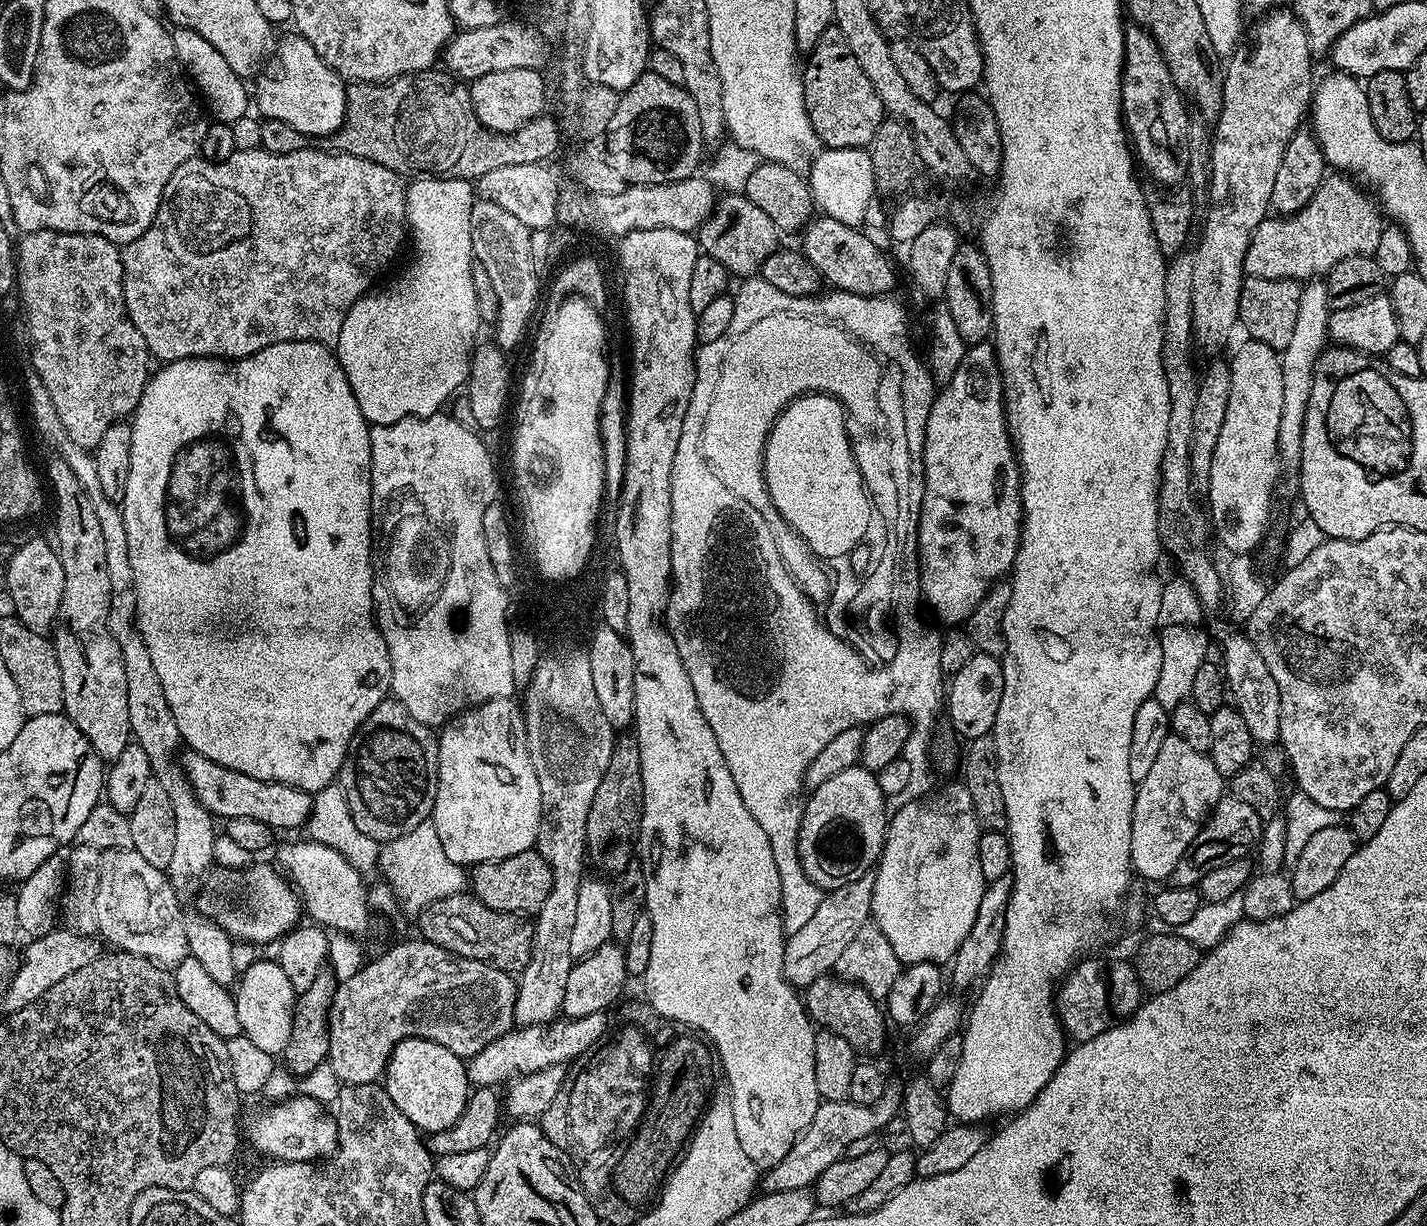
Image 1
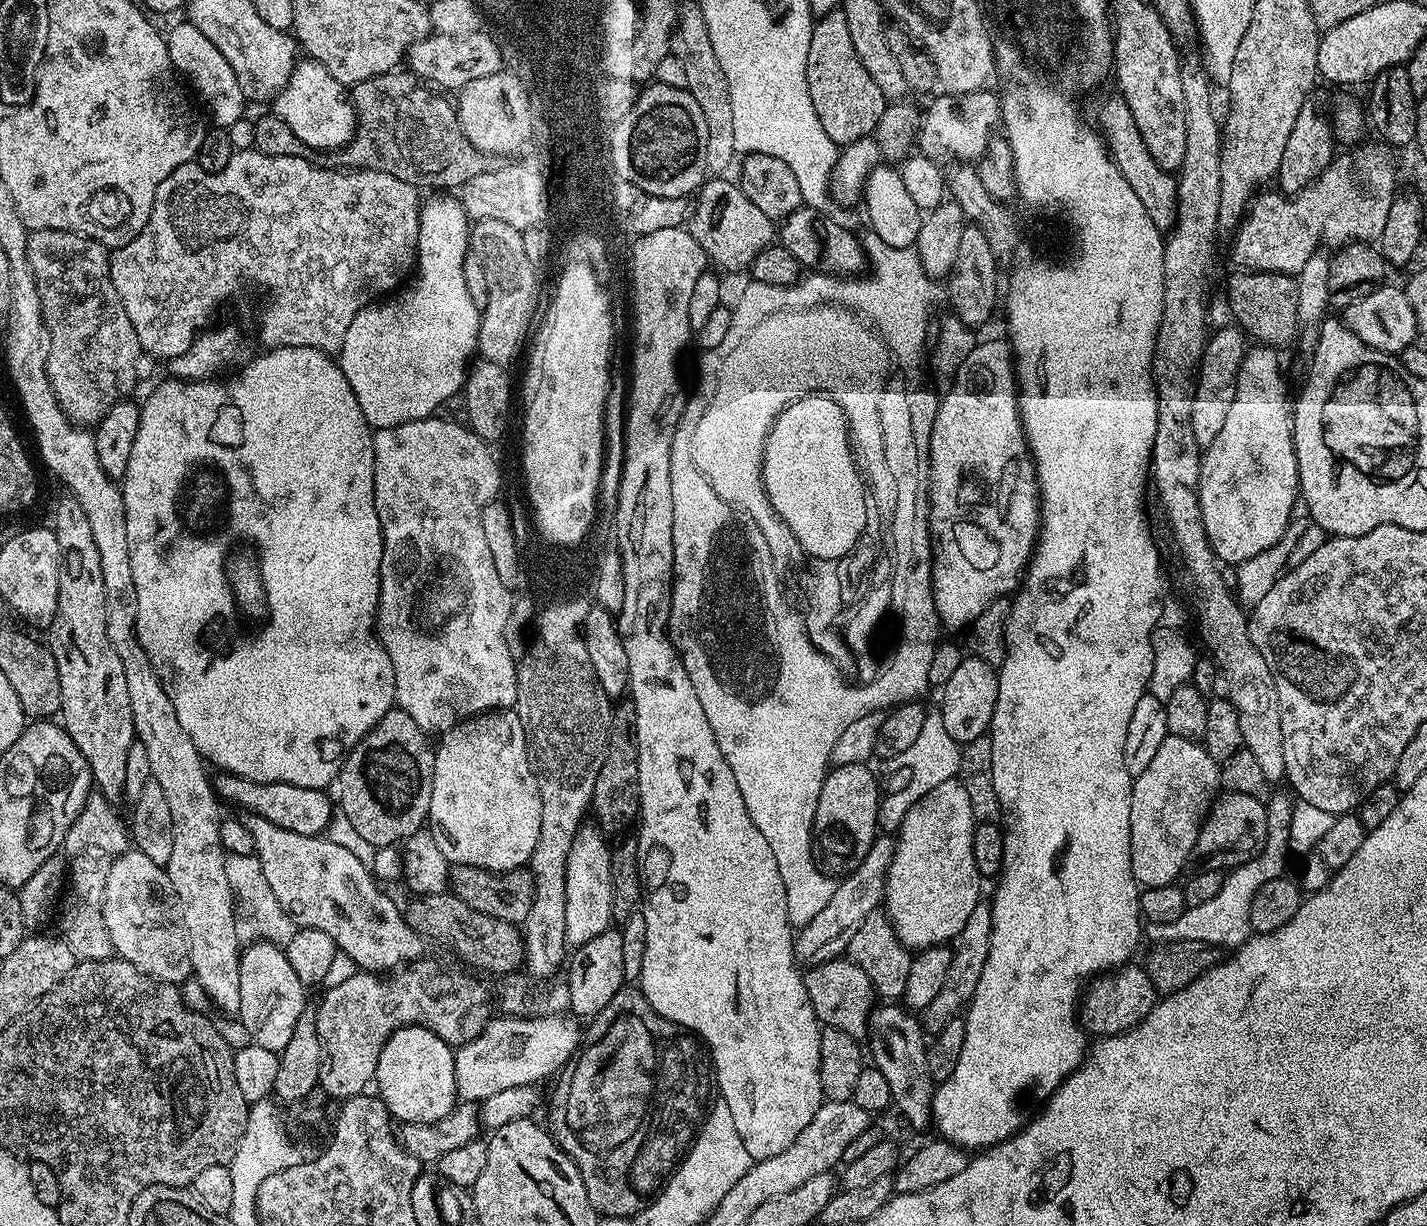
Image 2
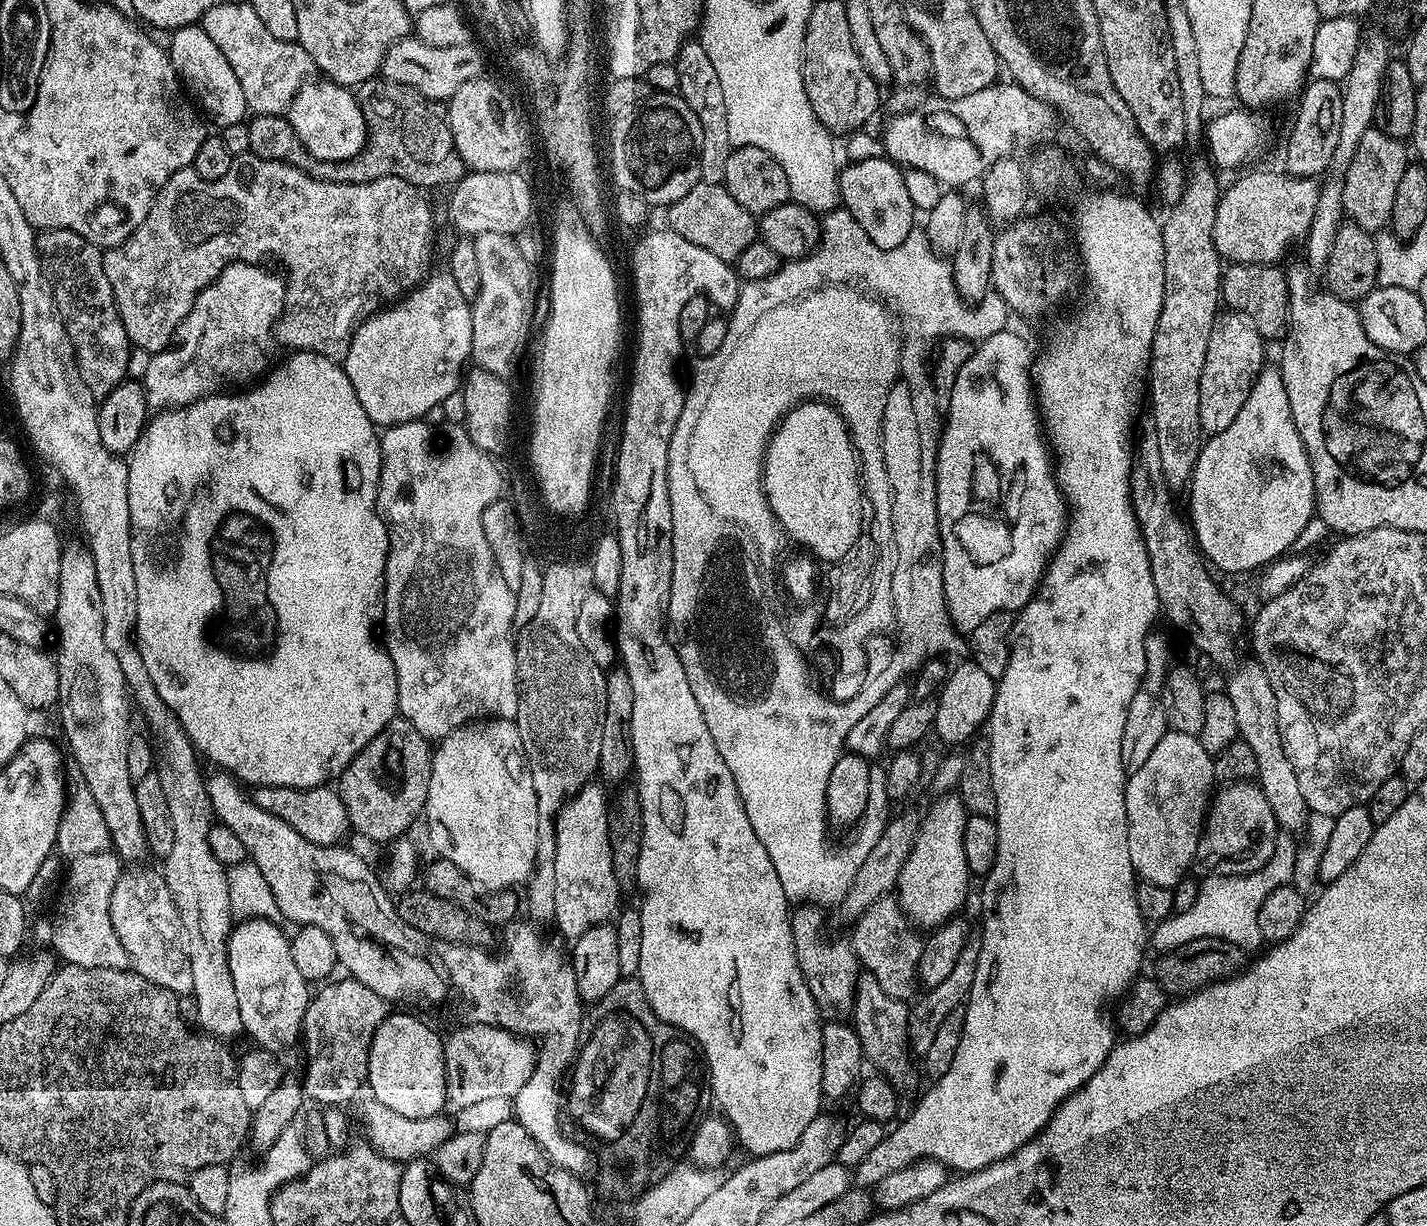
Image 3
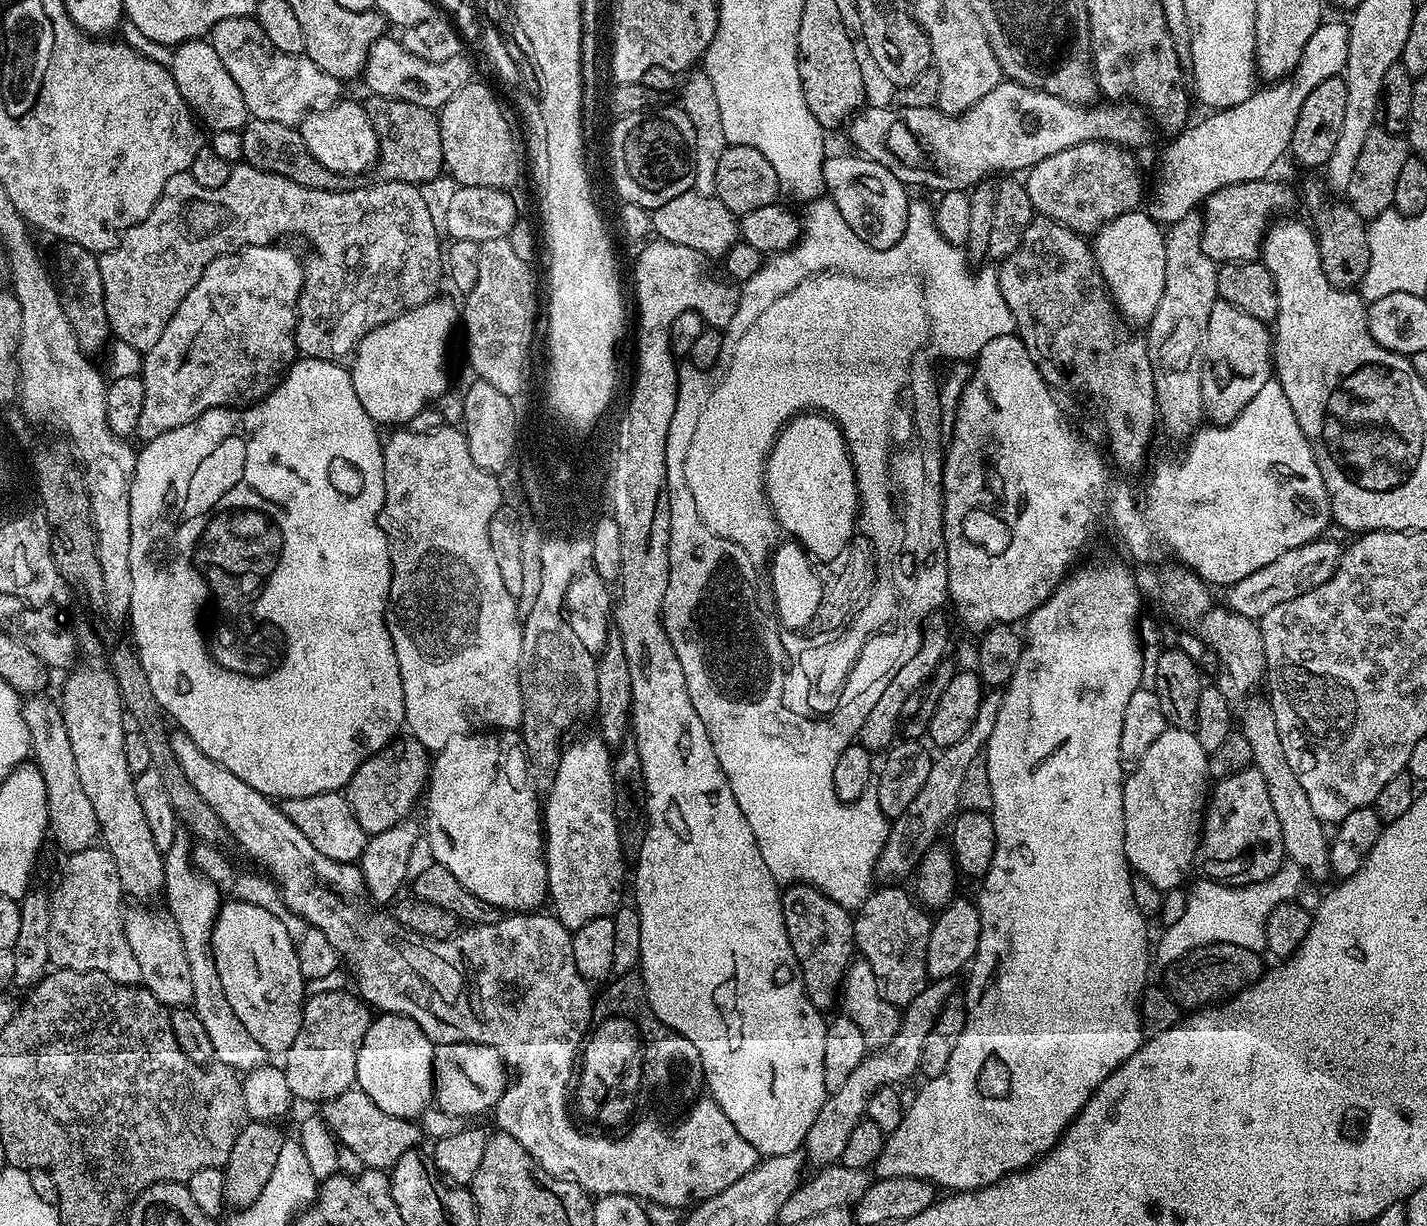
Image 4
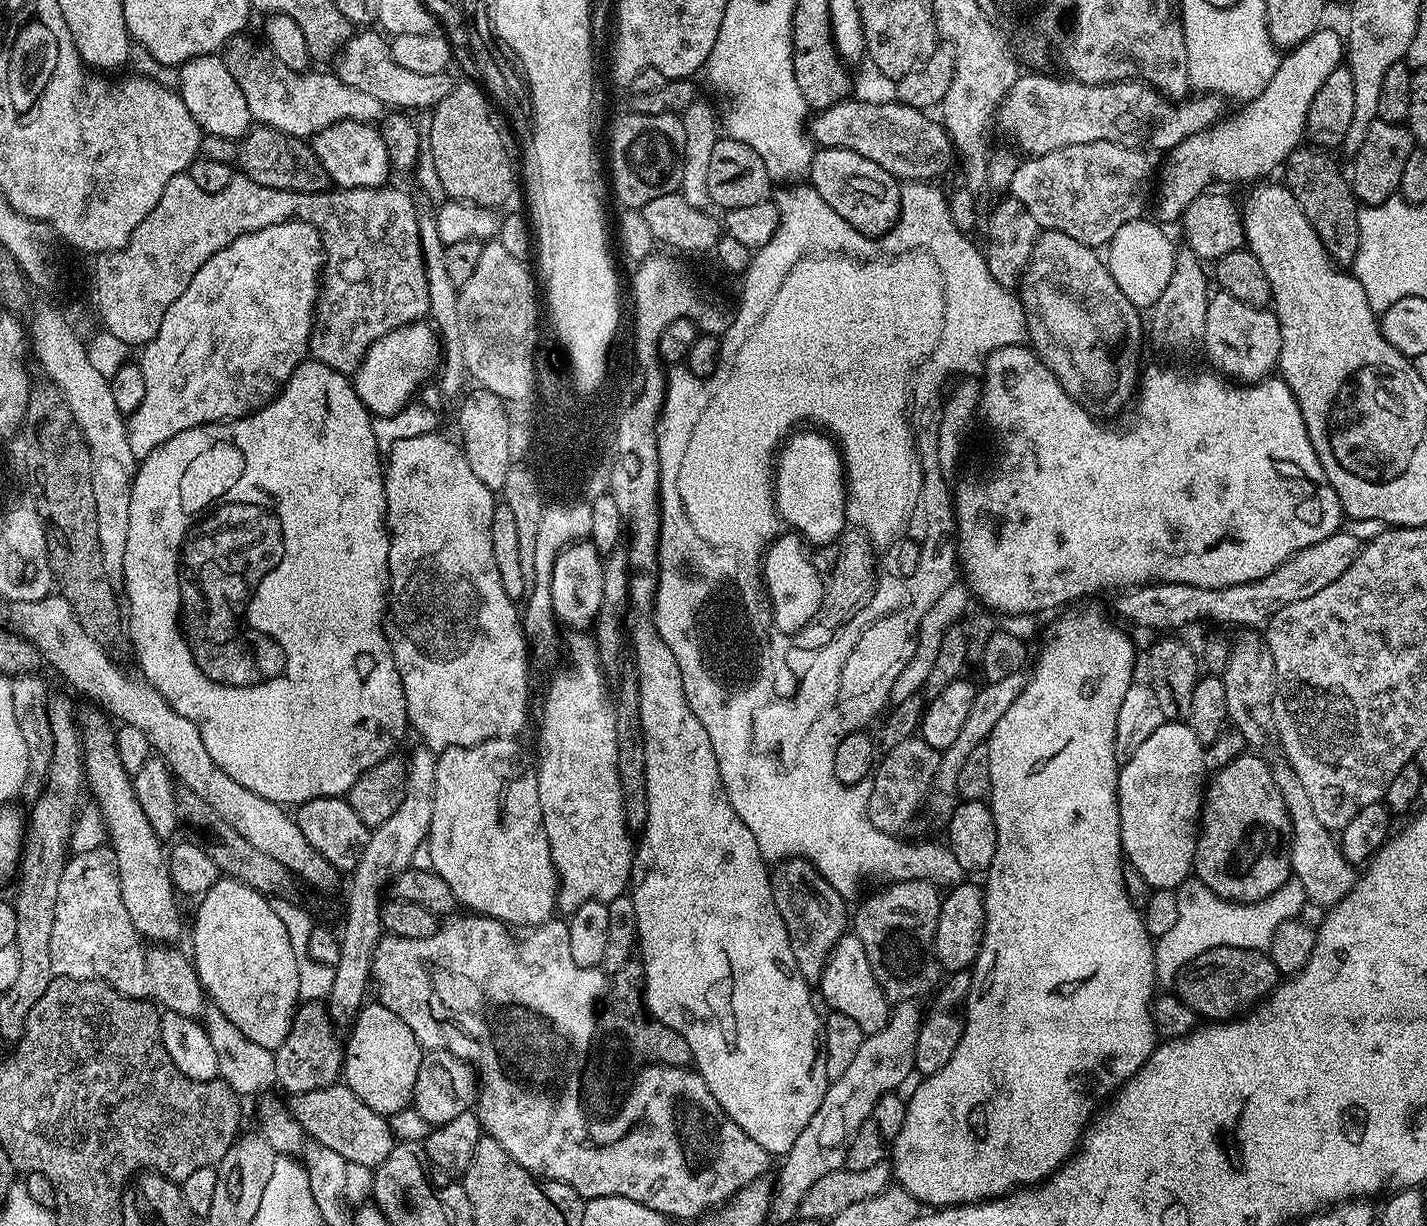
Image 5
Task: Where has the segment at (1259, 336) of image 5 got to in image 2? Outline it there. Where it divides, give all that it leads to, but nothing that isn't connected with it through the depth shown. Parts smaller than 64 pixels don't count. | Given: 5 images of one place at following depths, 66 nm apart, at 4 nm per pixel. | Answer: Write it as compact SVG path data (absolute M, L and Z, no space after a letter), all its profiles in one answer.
M1239 327L1220 328L1209 335L1204 353L1200 359L1200 371L1196 374L1196 389L1194 390L1193 425L1194 438L1198 438L1200 449L1209 448L1222 431L1226 422L1226 414L1230 414L1230 406L1234 402L1236 383L1240 367L1246 355L1246 336Z

